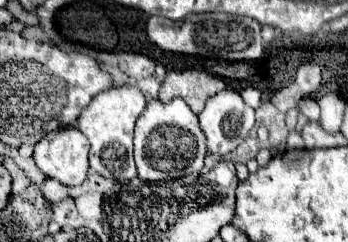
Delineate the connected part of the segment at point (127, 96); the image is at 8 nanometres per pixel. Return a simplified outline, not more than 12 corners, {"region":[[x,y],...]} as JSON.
{"region":[[136,86],[100,92],[78,118],[90,168],[132,180]]}

